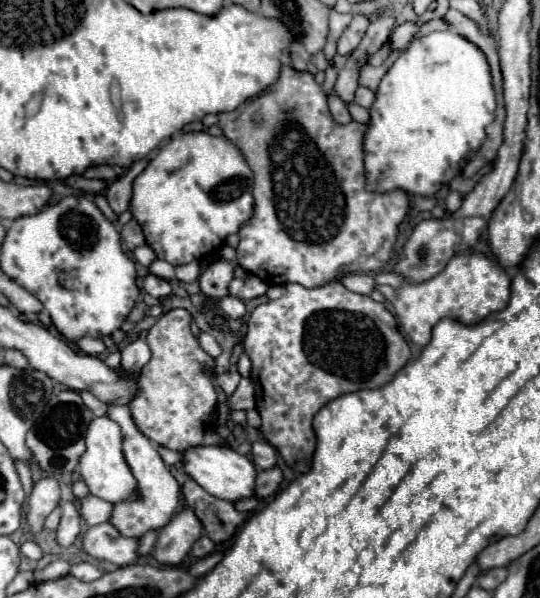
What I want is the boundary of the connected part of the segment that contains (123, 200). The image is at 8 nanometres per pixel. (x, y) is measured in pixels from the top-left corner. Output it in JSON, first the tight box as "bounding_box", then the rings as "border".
{"bounding_box":[104,159,148,215],"border":[[[146,159],[136,161],[120,179],[112,181],[112,183],[106,187],[104,197],[106,197],[106,201],[110,203],[110,207],[112,207],[112,211],[114,211],[116,215],[120,215],[120,213],[124,213],[124,211],[128,209],[130,199],[132,199],[132,181],[136,179],[136,175],[140,175],[140,173],[144,171],[146,165],[148,165]]]}

